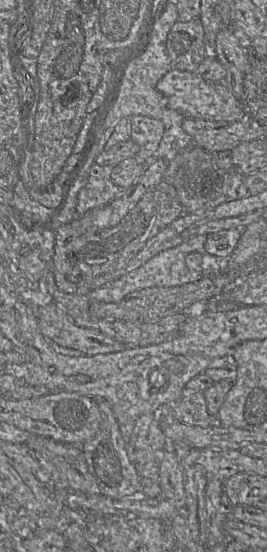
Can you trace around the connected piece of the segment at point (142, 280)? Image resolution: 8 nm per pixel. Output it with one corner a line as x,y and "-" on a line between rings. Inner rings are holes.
195,235
174,248
160,252
139,268
126,273
121,278
91,291
87,294
89,304
91,302
117,303
128,294
140,289
151,287
176,287
199,281
203,277
203,272
191,272
186,266
185,258
191,252
198,252
204,255
206,253
204,247
207,236
208,235

